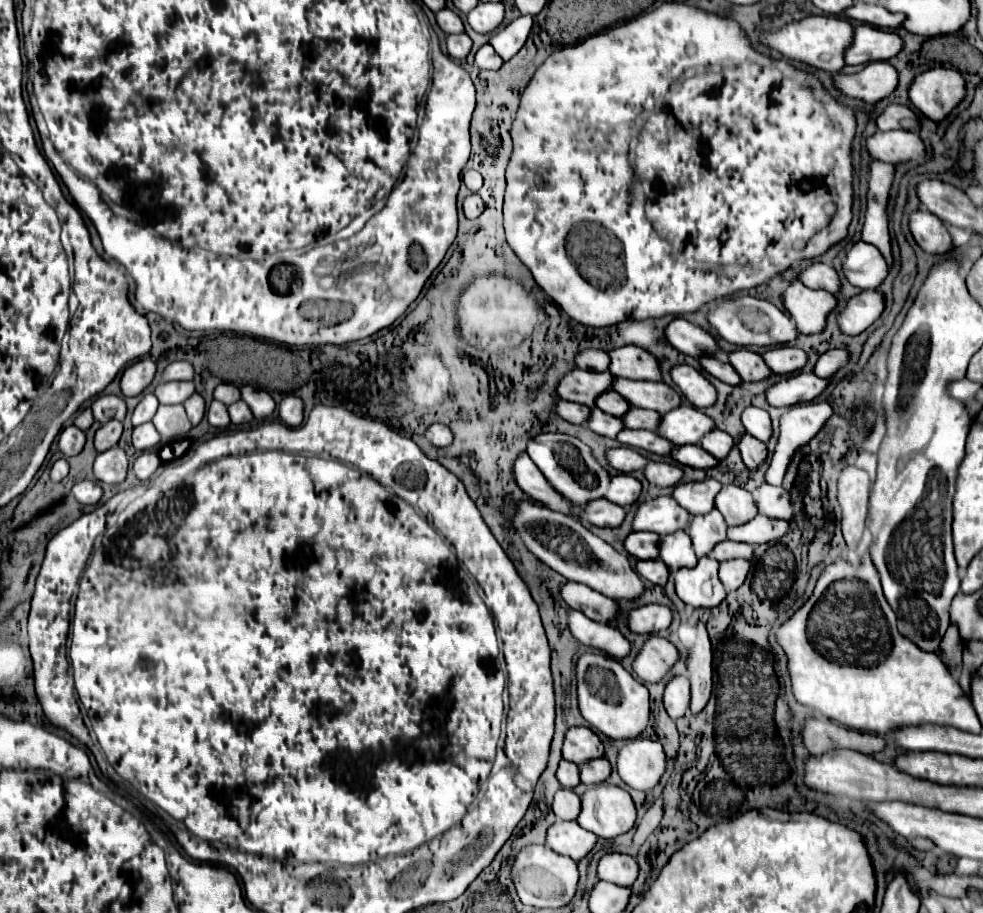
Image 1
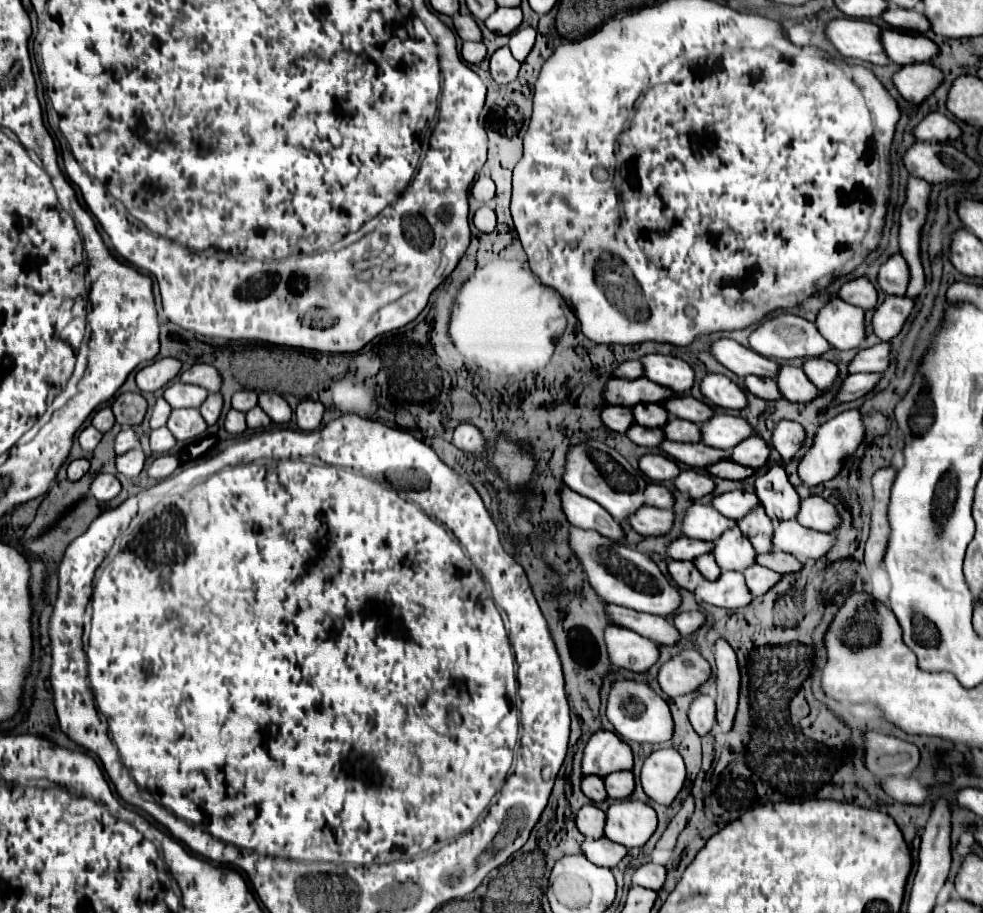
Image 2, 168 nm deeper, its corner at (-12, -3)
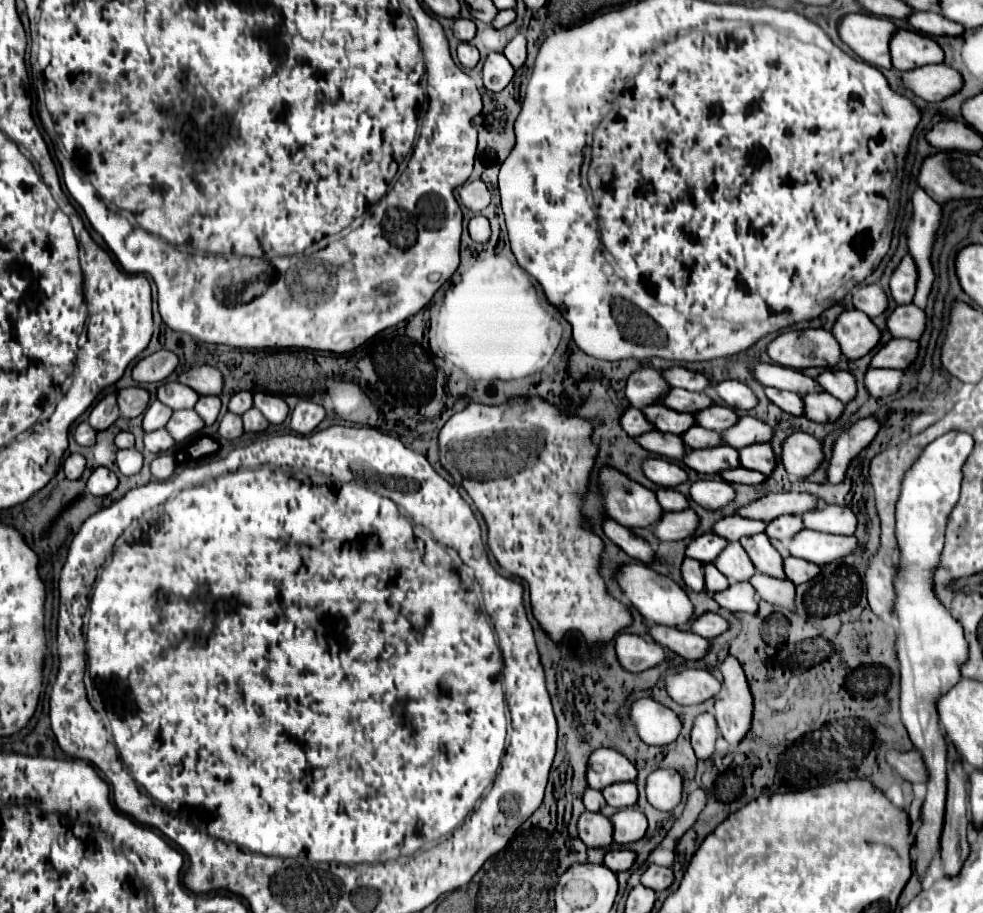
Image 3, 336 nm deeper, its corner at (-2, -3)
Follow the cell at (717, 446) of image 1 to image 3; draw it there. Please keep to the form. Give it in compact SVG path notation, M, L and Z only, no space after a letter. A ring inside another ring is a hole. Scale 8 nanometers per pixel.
M756 443L740 449L740 463L746 469L770 475L776 467L776 455L770 443Z

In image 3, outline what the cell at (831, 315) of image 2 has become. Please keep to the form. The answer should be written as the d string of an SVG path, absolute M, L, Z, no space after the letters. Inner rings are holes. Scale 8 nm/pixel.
M858 309L844 311L838 317L832 333L836 333L836 339L846 359L860 359L868 355L882 339L882 331L872 323L866 313Z

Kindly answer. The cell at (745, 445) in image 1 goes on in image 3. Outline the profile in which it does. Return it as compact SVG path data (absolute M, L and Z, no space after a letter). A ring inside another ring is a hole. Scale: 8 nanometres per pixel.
M784 515L784 517L774 519L772 523L768 523L766 535L768 535L770 539L788 541L788 539L792 539L796 533L800 533L800 529L804 529L802 519L798 519L798 517L794 517L794 515Z

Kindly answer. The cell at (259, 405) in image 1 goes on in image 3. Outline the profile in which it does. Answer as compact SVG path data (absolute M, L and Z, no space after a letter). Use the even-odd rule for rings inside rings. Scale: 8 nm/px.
M256 391L254 393L254 407L260 409L262 415L270 423L274 423L274 425L284 423L284 419L288 417L288 405L286 405L286 401L276 397L276 395L264 393L264 391Z

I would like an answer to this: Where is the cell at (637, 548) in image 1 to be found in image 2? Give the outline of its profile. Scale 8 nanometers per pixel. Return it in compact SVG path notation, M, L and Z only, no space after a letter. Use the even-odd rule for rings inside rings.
M680 537L680 539L674 539L672 543L668 543L666 547L666 553L670 559L676 559L676 561L688 561L688 559L694 559L702 553L708 553L712 547L712 543L698 543L698 539L686 539L686 537Z

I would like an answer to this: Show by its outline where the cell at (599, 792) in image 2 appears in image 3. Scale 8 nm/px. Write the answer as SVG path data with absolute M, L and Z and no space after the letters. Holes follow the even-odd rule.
M586 789L586 793L584 793L584 805L586 805L588 811L600 811L606 805L606 801L604 801L600 791Z

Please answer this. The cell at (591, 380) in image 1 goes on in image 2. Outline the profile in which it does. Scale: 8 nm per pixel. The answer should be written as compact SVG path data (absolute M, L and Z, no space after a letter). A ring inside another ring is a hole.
M610 377L602 389L602 399L606 399L604 401L606 405L626 405L626 407L634 407L636 403L662 403L662 399L674 395L676 393L672 393L668 387L660 387L646 377L632 381Z

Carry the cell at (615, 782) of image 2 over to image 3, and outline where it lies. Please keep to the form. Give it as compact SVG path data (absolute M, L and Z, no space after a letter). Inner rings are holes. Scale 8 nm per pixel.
M614 783L612 787L604 787L602 795L608 805L612 805L616 809L624 809L624 807L636 805L638 787L636 787L636 783Z

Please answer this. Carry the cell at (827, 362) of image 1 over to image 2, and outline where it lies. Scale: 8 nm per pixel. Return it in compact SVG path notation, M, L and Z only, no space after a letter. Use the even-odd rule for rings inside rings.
M888 343L874 345L870 349L860 349L856 357L848 363L848 373L880 373L888 367Z

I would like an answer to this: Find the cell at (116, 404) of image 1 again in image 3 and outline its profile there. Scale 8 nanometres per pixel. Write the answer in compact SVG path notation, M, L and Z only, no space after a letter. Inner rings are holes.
M126 387L118 391L118 403L120 403L122 417L128 417L128 419L138 417L148 407L148 401L150 401L150 393L142 387Z

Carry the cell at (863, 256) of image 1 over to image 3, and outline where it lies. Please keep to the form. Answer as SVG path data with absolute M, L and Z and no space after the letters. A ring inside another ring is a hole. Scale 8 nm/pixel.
M906 255L890 279L890 291L898 305L908 305L914 299L918 269L912 255Z

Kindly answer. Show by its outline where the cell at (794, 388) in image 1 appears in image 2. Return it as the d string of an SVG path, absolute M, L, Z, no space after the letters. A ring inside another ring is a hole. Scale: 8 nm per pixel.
M856 373L856 375L848 375L838 385L836 395L834 395L834 401L836 403L844 403L844 401L860 399L868 391L874 389L874 385L876 385L878 379L880 379L880 373Z

